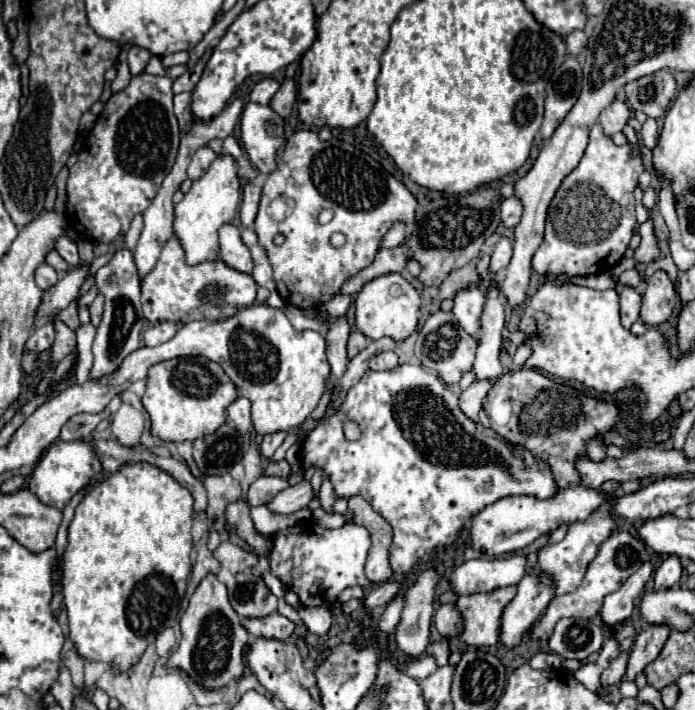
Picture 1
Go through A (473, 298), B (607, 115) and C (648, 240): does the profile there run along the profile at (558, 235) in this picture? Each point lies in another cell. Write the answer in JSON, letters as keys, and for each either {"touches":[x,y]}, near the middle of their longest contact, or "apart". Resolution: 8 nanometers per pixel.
{"A":"apart","B":{"touches":[603,131]},"C":{"touches":[616,264]}}

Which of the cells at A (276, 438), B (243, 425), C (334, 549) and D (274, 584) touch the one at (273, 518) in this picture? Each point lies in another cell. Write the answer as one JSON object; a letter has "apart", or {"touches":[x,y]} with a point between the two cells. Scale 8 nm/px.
{"A":"apart","B":"apart","C":{"touches":[289,527]},"D":"apart"}

